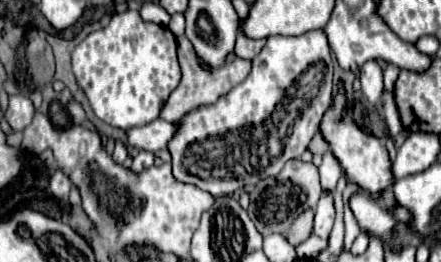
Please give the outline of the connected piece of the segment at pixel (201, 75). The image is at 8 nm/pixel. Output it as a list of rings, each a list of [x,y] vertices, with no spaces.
[[[179,37],[177,39],[179,47],[177,47],[177,55],[179,55],[179,65],[181,65],[181,71],[183,71],[183,79],[181,83],[177,85],[177,89],[169,95],[169,99],[165,101],[163,109],[161,109],[161,119],[165,121],[177,121],[181,119],[187,111],[199,107],[199,105],[207,105],[207,103],[213,103],[217,101],[221,95],[225,95],[229,89],[233,89],[235,85],[239,85],[247,75],[249,75],[249,69],[251,69],[251,63],[249,61],[241,61],[241,59],[235,59],[233,63],[229,65],[223,65],[223,67],[217,67],[215,71],[205,71],[201,69],[201,65],[197,63],[197,55],[195,55],[195,49],[191,45],[191,41],[187,37]]]

